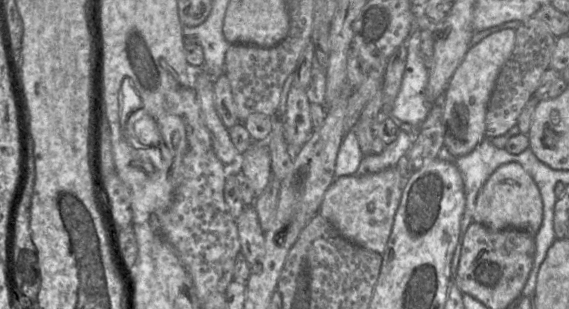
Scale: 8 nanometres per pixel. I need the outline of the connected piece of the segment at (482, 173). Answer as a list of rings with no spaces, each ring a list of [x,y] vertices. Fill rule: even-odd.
[[[486,137],[472,152],[461,157],[451,155],[444,146],[438,152],[437,159],[455,165],[460,171],[465,193],[465,208],[460,223],[460,234],[450,267],[451,281],[459,264],[464,235],[473,222],[472,215],[477,195],[490,175],[501,165],[509,163],[510,157],[513,155],[516,154],[510,154],[504,148],[495,147]]]

